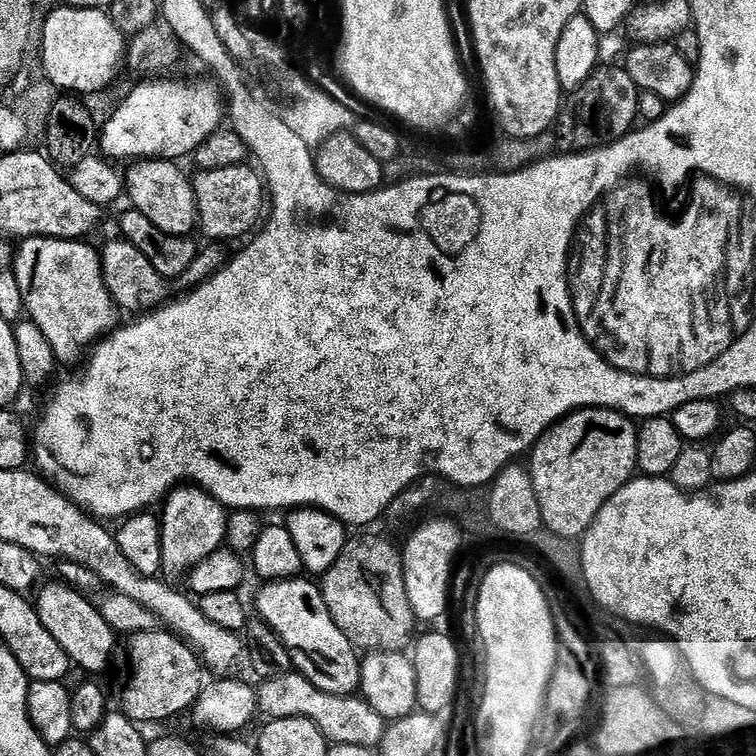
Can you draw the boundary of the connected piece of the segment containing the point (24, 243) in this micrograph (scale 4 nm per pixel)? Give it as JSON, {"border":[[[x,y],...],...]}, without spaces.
{"border":[[[36,236],[21,239],[20,249],[14,252],[14,271],[21,288],[23,311],[42,330],[54,350],[76,348],[96,335],[99,337],[113,327],[112,319],[118,315],[112,296],[104,286],[100,252],[84,242],[80,238],[56,240]]]}

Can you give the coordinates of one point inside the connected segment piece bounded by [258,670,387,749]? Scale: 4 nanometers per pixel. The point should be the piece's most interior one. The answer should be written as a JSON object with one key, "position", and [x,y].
{"position":[348,720]}

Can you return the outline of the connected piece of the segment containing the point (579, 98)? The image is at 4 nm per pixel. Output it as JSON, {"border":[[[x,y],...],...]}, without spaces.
{"border":[[[622,66],[604,67],[597,67],[592,76],[582,82],[582,86],[563,97],[554,128],[558,133],[559,147],[569,153],[583,154],[605,147],[614,140],[622,139],[627,132],[633,131],[637,123],[640,89]]]}

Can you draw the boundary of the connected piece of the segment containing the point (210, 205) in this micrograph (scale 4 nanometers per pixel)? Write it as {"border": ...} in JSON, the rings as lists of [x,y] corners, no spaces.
{"border":[[[247,163],[231,164],[225,168],[195,173],[192,189],[196,192],[198,228],[210,239],[236,240],[239,236],[247,237],[261,223],[266,208],[266,185],[261,173],[255,167],[248,167]]]}

